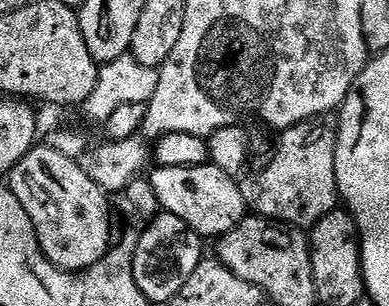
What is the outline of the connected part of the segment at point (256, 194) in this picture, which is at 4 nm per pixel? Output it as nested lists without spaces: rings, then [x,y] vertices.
[[[329,119],[304,121],[284,130],[273,158],[254,181],[240,182],[241,198],[258,217],[268,217],[290,227],[313,225],[338,200],[335,179],[337,131]]]

